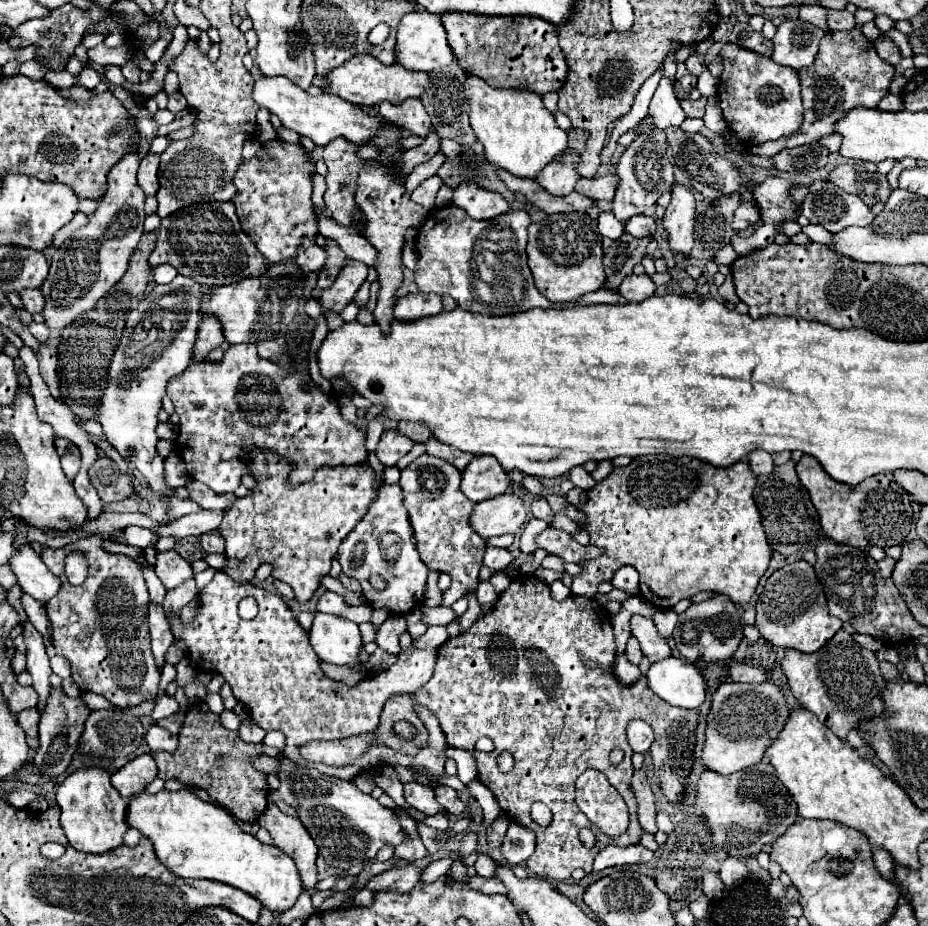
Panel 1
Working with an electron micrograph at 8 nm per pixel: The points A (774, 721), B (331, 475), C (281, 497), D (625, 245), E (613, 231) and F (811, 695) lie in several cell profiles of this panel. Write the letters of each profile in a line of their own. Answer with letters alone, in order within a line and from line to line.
A
B C
D
E
F

